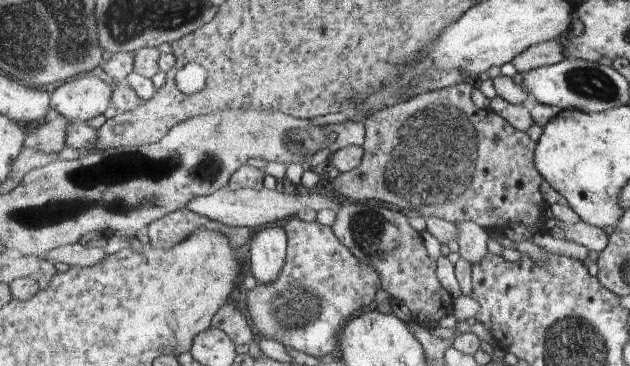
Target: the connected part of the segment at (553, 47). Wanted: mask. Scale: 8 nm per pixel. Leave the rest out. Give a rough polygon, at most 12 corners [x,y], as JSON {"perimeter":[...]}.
{"perimeter":[[562,40],[528,48],[512,64],[517,73],[564,60]]}

